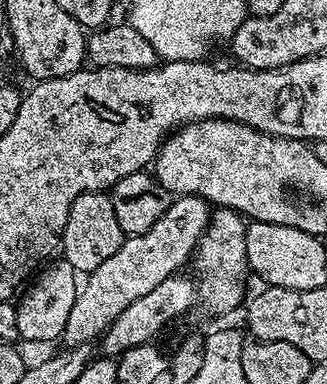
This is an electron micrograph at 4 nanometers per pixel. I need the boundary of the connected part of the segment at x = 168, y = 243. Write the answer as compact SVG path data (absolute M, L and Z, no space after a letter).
M177 196L172 206L164 212L162 219L150 227L150 231L125 236L122 247L100 264L94 272L87 274L79 286L74 307L70 307L70 319L66 319L66 327L62 338L65 346L87 345L103 338L104 332L134 303L134 299L154 291L158 283L166 278L179 274L180 269L191 262L196 246L202 235L208 230L210 216L209 202L203 197Z

